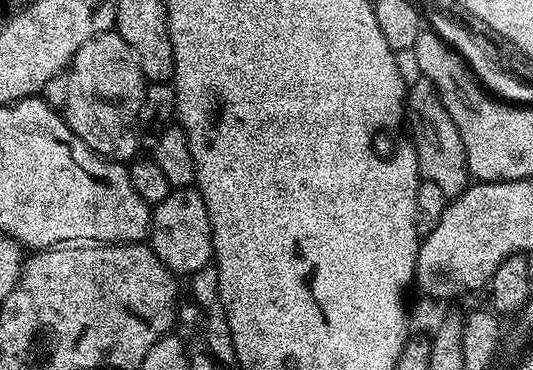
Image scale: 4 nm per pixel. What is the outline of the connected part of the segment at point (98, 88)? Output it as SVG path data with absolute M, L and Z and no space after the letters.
M115 31L100 33L76 52L67 73L72 89L61 114L69 129L105 160L118 163L132 160L139 151L137 115L144 108L147 82L131 47Z

